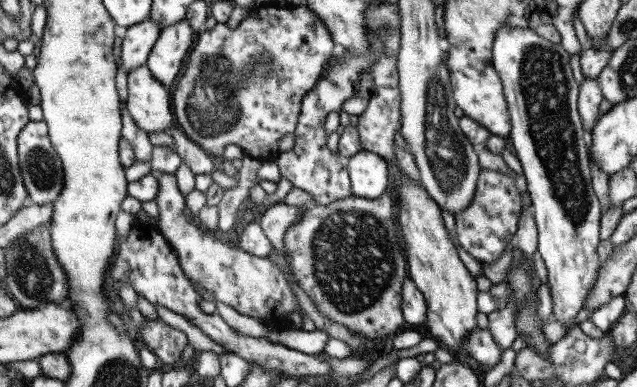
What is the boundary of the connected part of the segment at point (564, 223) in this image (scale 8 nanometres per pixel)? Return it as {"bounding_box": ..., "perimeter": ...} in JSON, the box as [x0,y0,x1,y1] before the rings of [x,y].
{"bounding_box":[490,24,600,334],"perimeter":[[[502,24],[495,33],[490,66],[498,74],[507,105],[510,131],[507,140],[516,150],[515,157],[520,162],[522,175],[526,180],[526,192],[530,198],[530,208],[537,231],[536,250],[541,256],[547,271],[551,314],[558,323],[564,325],[565,334],[575,326],[573,319],[583,308],[585,296],[593,288],[597,276],[598,224],[600,206],[592,189],[587,146],[584,130],[578,115],[576,100],[577,82],[569,67],[570,54],[559,43],[551,43],[536,35],[533,29],[506,26]]]}

